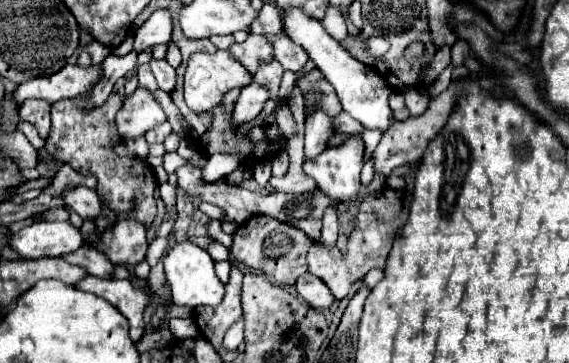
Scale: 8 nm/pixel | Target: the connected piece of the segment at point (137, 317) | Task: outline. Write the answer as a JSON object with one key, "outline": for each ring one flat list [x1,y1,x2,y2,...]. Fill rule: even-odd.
{"outline":[[87,276,77,284,79,290,91,292,99,298,105,298,129,320,129,336,133,342,139,342,145,332,143,312,149,304,149,296,143,290,133,288,129,280,103,280,97,276]]}

